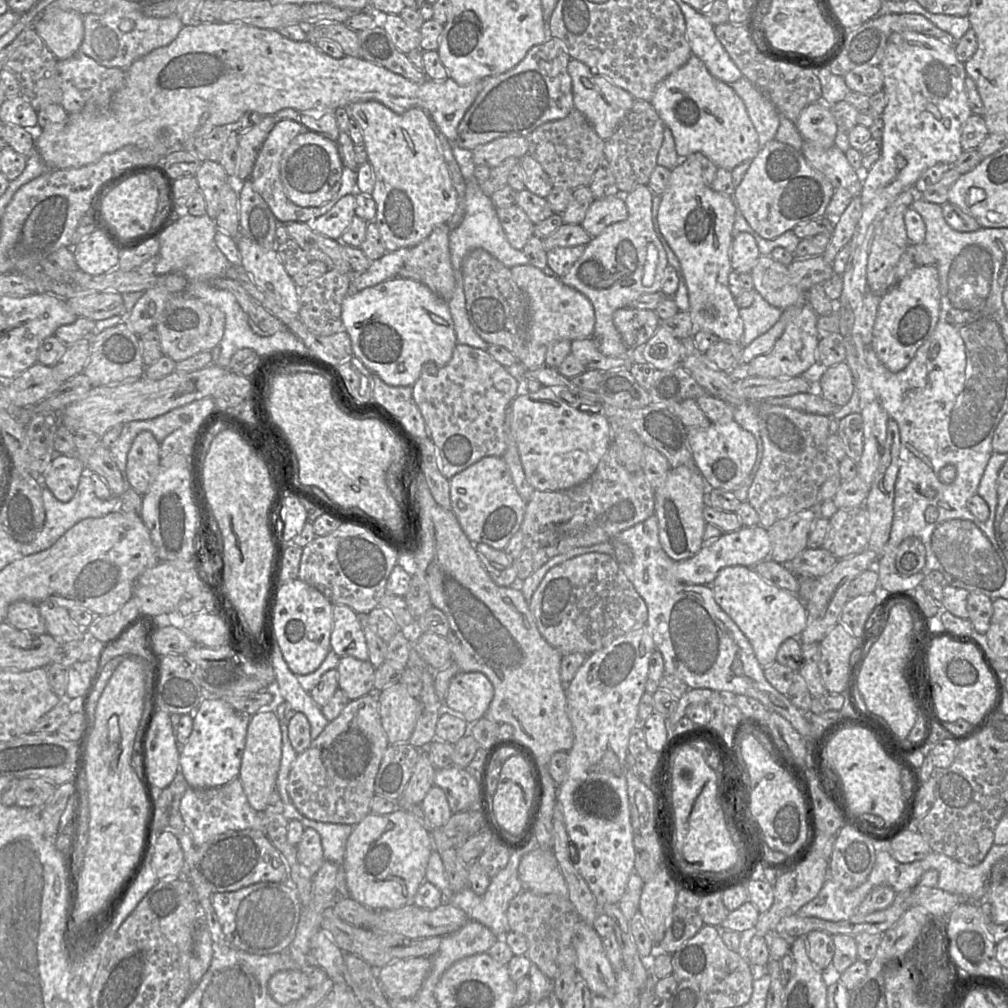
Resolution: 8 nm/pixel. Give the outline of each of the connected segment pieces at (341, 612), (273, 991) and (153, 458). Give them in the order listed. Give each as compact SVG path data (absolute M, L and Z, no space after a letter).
M333 605L333 629L330 636L331 650L340 658L351 656L369 661L367 643L359 615L345 605Z
M280 971L268 982L269 994L281 1006L301 999L309 990L308 973L303 971Z
M149 431L140 432L127 455L125 478L130 487L144 495L160 468L160 444Z

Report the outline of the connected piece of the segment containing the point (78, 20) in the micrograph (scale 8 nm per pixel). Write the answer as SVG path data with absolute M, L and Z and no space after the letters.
M49 9L35 24L35 30L56 58L65 60L79 51L84 37L83 15Z

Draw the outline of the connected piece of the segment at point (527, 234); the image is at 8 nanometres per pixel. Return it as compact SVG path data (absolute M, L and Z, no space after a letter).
M516 205L497 208L496 214L510 245L522 251L527 241L533 236L535 224Z

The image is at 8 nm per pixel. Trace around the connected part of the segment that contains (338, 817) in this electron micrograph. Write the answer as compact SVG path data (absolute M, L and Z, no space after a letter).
M376 693L365 695L356 700L350 700L341 714L336 719L330 721L327 724L323 732L312 741L310 747L304 752L298 754L295 762L293 763L288 776L288 793L294 806L304 816L315 821L348 825L358 824L364 819L365 816L371 813L370 805L373 797L375 796L375 778L378 773L384 753L389 745L389 740L381 723L379 704L377 701Z

